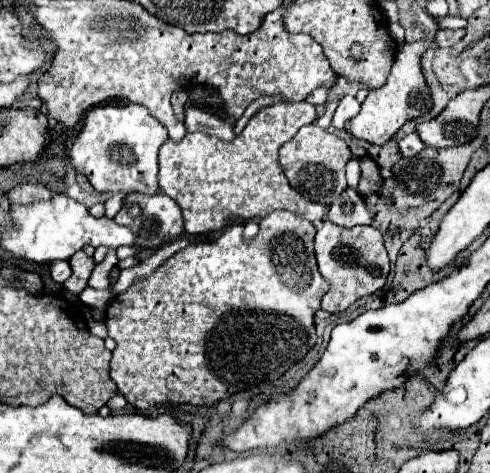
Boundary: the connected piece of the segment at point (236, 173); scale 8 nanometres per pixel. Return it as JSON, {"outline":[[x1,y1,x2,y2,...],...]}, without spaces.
{"outline":[[307,101,277,103,254,115,231,143,203,133,187,133,179,143,169,139,159,151,159,187,181,207,185,231,191,235,219,231,231,221,265,217,277,209,287,209,307,221,319,221,325,205,311,203,295,193,277,159,279,147,315,119,317,111]]}

